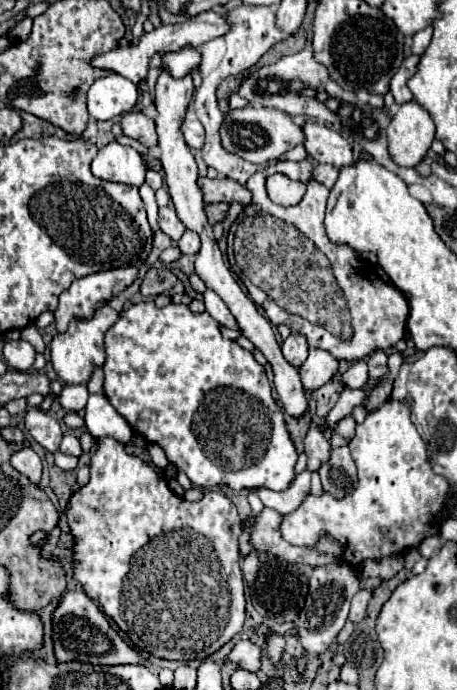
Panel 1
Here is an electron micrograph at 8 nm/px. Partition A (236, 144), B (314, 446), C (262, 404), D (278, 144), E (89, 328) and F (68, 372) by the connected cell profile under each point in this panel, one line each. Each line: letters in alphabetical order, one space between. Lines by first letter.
A D
B
C
E F

